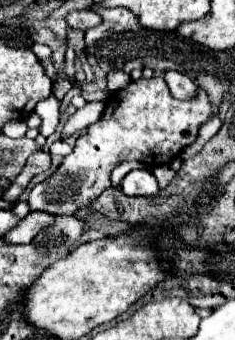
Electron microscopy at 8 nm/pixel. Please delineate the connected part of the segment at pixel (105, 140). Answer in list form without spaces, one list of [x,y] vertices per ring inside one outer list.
[[[142,77],[138,81],[130,81],[124,89],[110,95],[104,117],[90,125],[88,133],[82,133],[76,139],[74,151],[64,157],[56,173],[30,191],[30,209],[48,211],[52,215],[74,215],[78,209],[90,207],[92,201],[104,189],[108,189],[112,167],[130,159],[148,163],[146,167],[150,169],[164,163],[168,165],[186,145],[196,139],[198,127],[210,117],[212,105],[204,91],[200,91],[194,99],[180,101],[170,95],[162,77]]]

